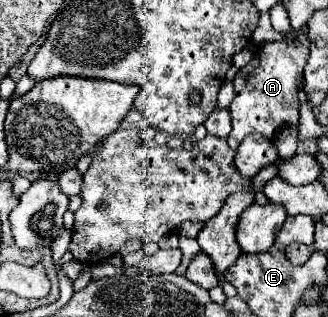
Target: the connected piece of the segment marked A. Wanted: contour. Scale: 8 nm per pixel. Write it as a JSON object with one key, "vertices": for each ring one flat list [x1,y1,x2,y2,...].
{"vertices":[[308,28,292,30,282,40,264,42,252,56,252,60,238,70,234,78,234,102,230,104,232,132,228,134,228,146,238,148,246,134,258,132,272,140,274,132,284,124,298,124,298,90,302,84,302,70,310,56]]}

